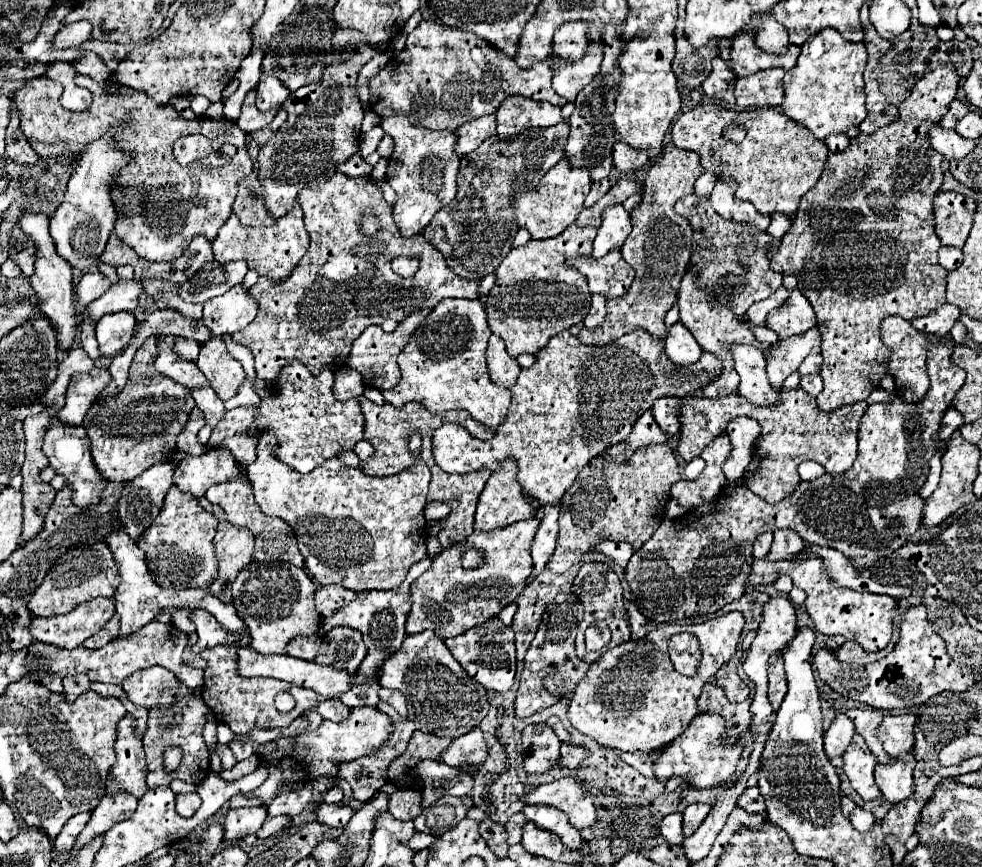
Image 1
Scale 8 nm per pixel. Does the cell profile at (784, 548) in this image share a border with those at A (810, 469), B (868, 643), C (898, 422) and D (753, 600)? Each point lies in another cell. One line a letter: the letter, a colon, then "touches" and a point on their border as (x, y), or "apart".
A: apart
B: touches (780, 560)
C: touches (794, 532)
D: apart

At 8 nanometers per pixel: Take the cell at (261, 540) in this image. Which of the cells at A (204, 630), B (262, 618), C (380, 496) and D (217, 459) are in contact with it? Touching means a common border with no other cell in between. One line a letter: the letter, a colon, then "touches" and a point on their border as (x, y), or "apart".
A: apart
B: touches (281, 561)
C: touches (274, 515)
D: touches (224, 481)

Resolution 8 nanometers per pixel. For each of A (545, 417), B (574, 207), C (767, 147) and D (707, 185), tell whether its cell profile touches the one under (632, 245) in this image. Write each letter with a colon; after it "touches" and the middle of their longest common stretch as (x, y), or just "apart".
A: touches (619, 338)
B: apart
C: touches (690, 150)
D: touches (694, 182)

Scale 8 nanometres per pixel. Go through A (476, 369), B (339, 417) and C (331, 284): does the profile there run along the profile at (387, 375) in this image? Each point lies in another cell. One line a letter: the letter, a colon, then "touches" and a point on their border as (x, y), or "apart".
A: touches (398, 357)
B: apart
C: touches (356, 339)

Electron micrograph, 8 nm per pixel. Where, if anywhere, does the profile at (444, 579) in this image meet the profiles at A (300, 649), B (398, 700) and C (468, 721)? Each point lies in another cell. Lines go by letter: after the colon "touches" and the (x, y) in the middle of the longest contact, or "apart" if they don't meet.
A: apart
B: apart
C: touches (424, 631)

